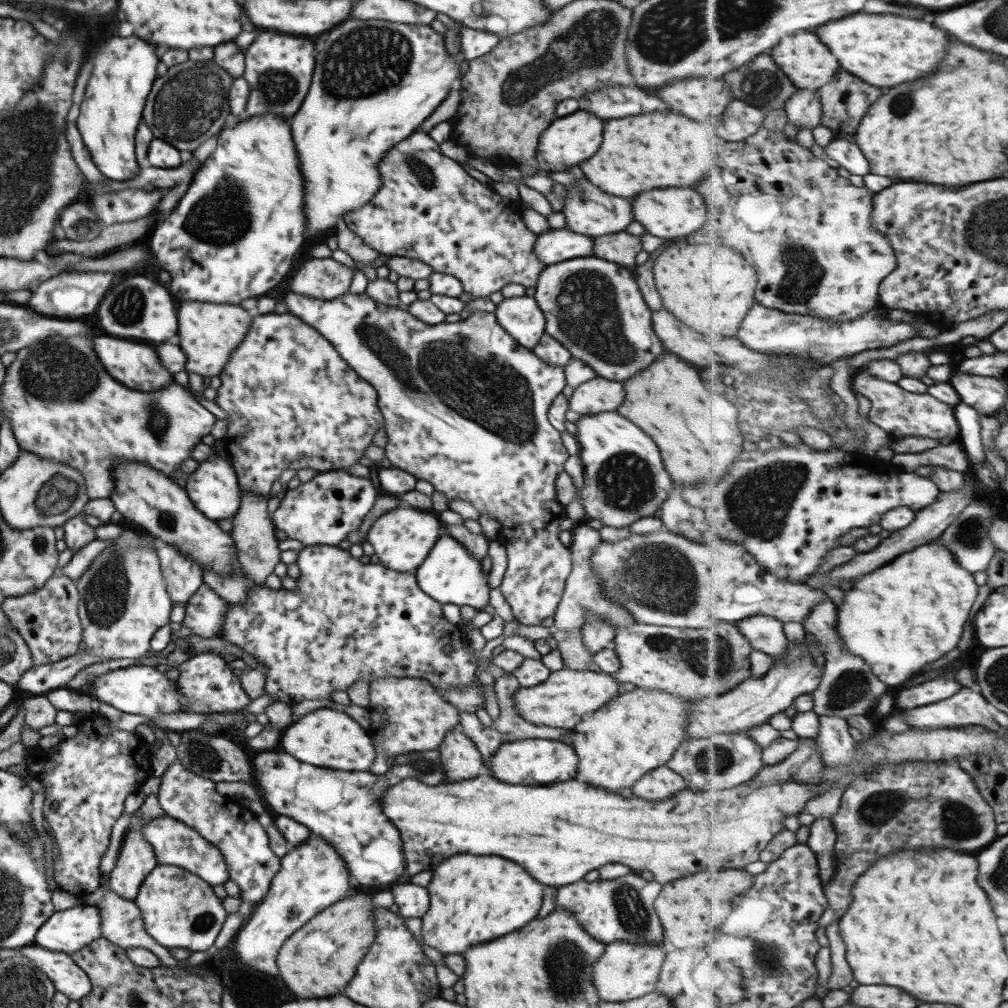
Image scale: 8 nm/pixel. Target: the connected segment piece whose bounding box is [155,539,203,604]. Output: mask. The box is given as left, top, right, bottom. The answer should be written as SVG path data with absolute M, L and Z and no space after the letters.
M160 539L155 541L155 549L173 604L187 604L203 583L203 570L194 560L182 556Z

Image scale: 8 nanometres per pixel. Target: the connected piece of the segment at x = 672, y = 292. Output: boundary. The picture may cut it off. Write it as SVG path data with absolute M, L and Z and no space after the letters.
M676 244L656 258L652 270L664 308L700 334L722 334L726 338L738 336L742 322L756 304L759 272L740 252L728 246Z

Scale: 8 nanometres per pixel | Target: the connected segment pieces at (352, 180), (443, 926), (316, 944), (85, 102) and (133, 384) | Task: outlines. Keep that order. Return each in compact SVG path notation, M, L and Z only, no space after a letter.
M346 20L342 26L334 28L326 42L324 48L316 54L316 68L314 68L314 80L312 86L306 93L304 101L300 108L290 118L290 130L292 132L292 140L294 140L294 148L296 154L300 158L299 169L303 177L303 200L304 214L306 214L306 244L323 243L330 234L335 233L336 222L343 218L344 214L354 212L363 205L370 203L372 198L378 193L383 181L378 170L380 160L384 158L384 154L398 142L406 140L408 136L416 131L419 126L434 112L434 108L438 104L442 104L442 100L451 89L452 82L456 78L460 78L460 62L462 56L448 54L446 50L445 36L436 32L431 26L412 26L412 24L392 24L386 20Z
M456 854L433 870L427 889L430 908L421 918L422 938L444 954L464 954L468 948L502 938L538 916L546 886L526 870L500 856Z
M360 892L344 897L318 916L314 916L306 926L302 926L284 942L276 964L290 992L294 992L298 998L312 998L334 996L336 988L338 992L346 988L348 980L352 980L356 974L356 966L372 946L376 936L372 920L372 912L376 908L372 904L373 896Z
M136 36L128 40L106 38L104 42L106 44L100 44L94 56L92 76L80 104L76 126L98 170L112 181L127 182L139 174L140 167L134 156L134 134L152 91L158 60L154 56L154 46Z
M100 336L94 338L94 348L98 352L100 362L106 366L106 370L124 386L132 388L132 390L142 390L142 392L154 392L154 390L162 390L164 386L168 386L174 381L174 376L160 364L160 358L156 353L155 346L142 346L142 344L132 344L126 340L116 340L116 338L108 338L108 336Z

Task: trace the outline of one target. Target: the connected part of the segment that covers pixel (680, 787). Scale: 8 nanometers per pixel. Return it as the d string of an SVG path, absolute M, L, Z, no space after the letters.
M667 765L652 769L638 780L631 789L635 796L644 800L668 800L684 791L687 783Z

